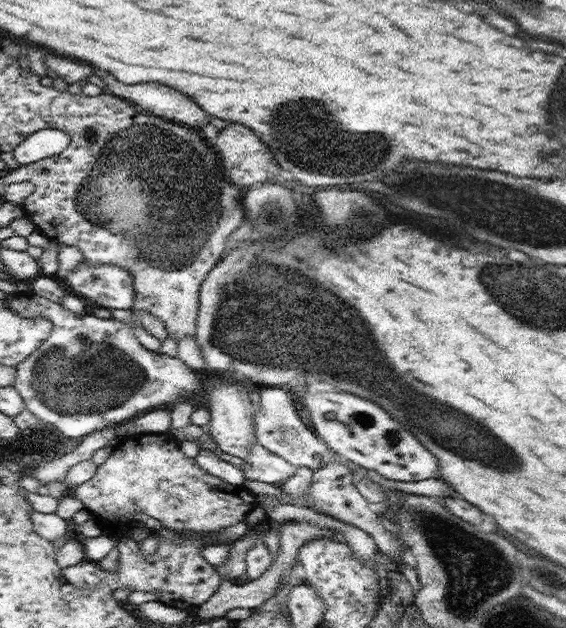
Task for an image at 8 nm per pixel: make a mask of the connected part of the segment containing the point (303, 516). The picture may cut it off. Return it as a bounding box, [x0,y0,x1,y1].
[265,503,379,567]

